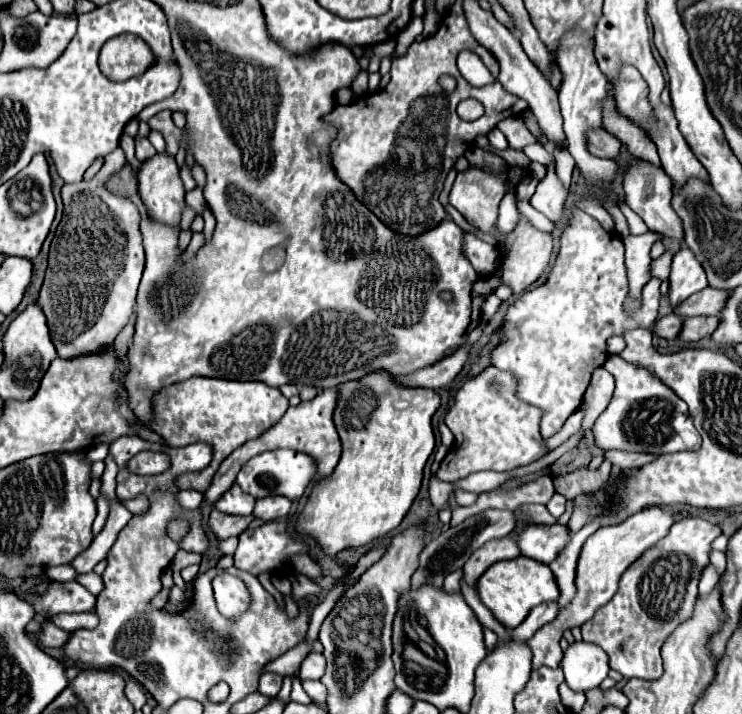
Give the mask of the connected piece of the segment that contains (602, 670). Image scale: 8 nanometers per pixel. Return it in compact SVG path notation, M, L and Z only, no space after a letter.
M575 641L568 646L568 650L564 650L562 670L566 676L566 684L574 692L586 694L592 688L598 688L604 678L608 678L608 654L596 644Z

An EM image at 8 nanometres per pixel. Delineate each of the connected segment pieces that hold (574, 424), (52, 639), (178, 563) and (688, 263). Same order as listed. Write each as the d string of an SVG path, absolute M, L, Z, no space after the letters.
M582 408L580 412L574 412L574 414L566 420L566 424L562 426L562 430L560 430L556 436L544 440L546 452L552 452L552 450L554 450L556 446L560 446L564 440L568 440L572 434L576 434L576 432L580 430L580 426L582 426L582 420L584 420L584 408Z
M42 622L42 628L34 634L34 638L40 642L42 648L60 648L68 640L68 632L62 632L58 626L52 622Z
M178 550L178 554L174 556L174 560L172 560L172 564L170 564L170 568L174 570L174 572L182 572L186 566L190 566L190 564L200 564L200 554L194 554L194 552L184 552L184 550Z
M684 246L672 260L670 270L670 306L676 308L688 296L704 290L708 286L706 272L692 252Z

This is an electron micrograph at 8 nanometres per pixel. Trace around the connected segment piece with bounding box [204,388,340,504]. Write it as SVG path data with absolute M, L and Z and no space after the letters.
M336 388L334 390L324 390L318 392L318 396L310 402L300 402L298 406L290 406L288 412L282 416L282 420L278 424L274 424L270 430L266 430L262 436L248 440L242 448L238 448L236 452L232 452L218 468L218 472L212 478L210 488L204 492L204 500L208 504L214 504L236 480L236 472L240 472L240 466L244 462L248 462L250 458L254 458L256 454L268 452L268 450L278 450L278 448L292 448L298 452L308 454L310 458L314 458L316 464L316 476L314 480L322 480L326 476L332 474L332 470L336 468L338 460L340 460L340 438L333 422L334 408L336 408Z

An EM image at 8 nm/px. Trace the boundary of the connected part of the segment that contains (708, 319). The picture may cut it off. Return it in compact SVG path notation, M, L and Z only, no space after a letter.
M694 316L694 318L686 318L684 328L680 332L680 340L686 342L694 342L700 340L704 336L710 336L720 324L720 316Z

